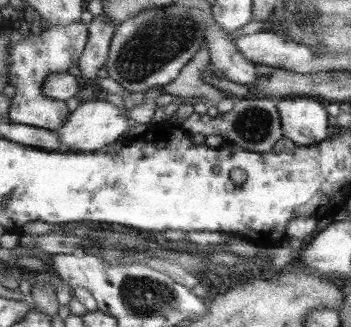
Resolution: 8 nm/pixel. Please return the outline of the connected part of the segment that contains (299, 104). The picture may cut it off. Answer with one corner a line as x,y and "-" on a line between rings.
293,97
275,102
282,137
292,145
309,146
327,138
327,108
315,99

